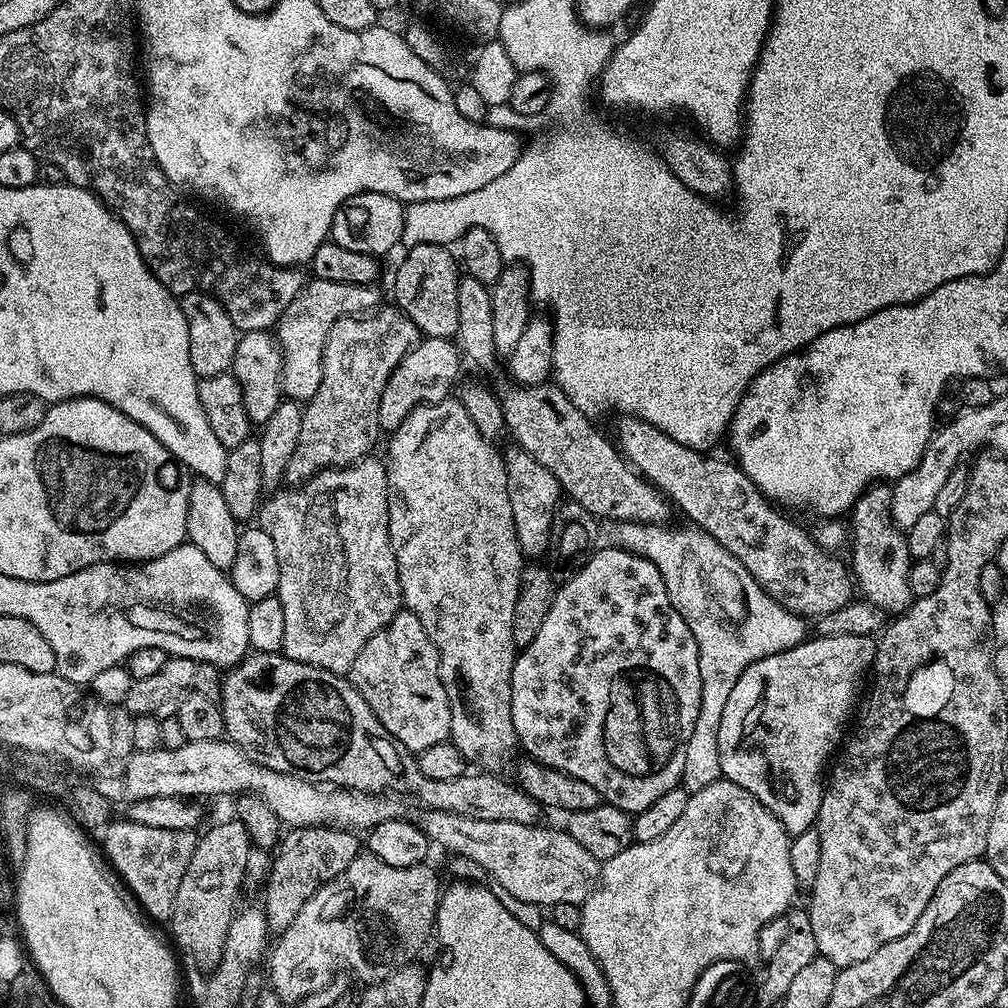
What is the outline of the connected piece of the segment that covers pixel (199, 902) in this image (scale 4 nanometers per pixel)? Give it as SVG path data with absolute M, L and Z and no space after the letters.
M235 818L214 825L205 836L197 839L190 866L186 866L186 874L182 874L180 889L172 903L170 923L175 947L180 947L200 968L211 970L220 965L230 922L238 911L236 898L248 872L251 852L254 852L254 845L246 826Z

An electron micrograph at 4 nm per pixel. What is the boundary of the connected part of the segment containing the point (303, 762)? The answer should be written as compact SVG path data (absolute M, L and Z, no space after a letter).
M252 652L245 656L235 668L227 669L218 703L224 715L224 731L227 739L237 744L254 762L258 762L275 772L303 776L305 780L323 782L333 788L349 788L351 792L367 792L369 794L384 794L395 789L392 787L399 782L400 775L404 772L404 764L400 761L401 749L397 747L391 736L385 734L382 722L378 722L374 710L370 710L366 698L362 698L362 694L358 694L358 690L352 685L351 679L345 678L341 673L303 664L280 652Z

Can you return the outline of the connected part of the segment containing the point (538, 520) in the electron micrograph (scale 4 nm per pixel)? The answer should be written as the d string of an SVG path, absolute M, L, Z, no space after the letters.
M518 446L504 448L502 455L506 466L506 482L510 490L510 508L514 510L514 528L518 534L518 546L525 557L540 558L547 553L548 536L552 532L552 519L562 503L562 489L558 478L546 470L526 450Z

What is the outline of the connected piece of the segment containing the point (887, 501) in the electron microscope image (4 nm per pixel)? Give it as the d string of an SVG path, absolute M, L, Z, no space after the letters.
M869 484L853 504L850 513L850 571L862 591L863 599L869 600L886 614L899 614L908 609L914 597L910 590L910 566L912 555L908 549L907 535L892 520L892 484Z

